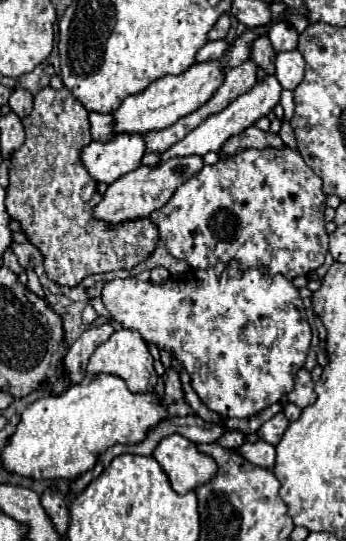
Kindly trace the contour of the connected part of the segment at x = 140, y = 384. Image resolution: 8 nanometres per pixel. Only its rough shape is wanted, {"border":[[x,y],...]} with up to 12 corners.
{"border":[[117,329],[95,349],[87,381],[121,377],[131,393],[157,385],[153,357],[133,329]]}

